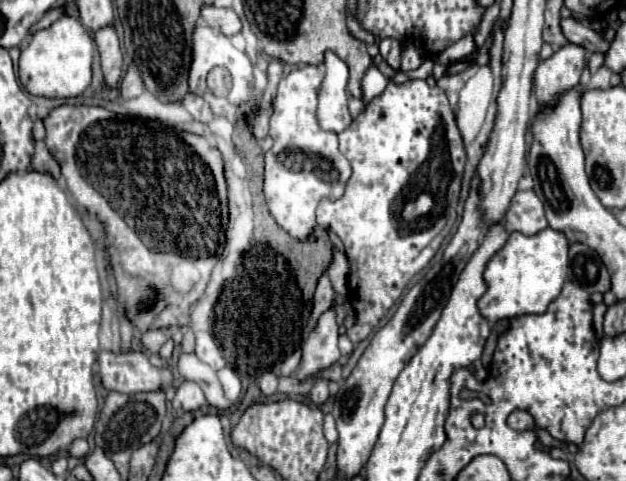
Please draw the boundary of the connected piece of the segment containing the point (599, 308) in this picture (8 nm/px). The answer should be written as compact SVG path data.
M603 302L593 304L593 328L595 328L595 334L599 340L603 338L603 314L605 314L605 310L607 310L607 306Z

